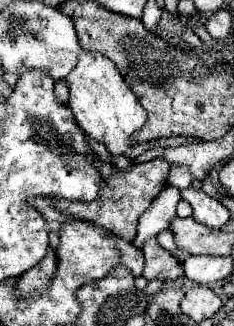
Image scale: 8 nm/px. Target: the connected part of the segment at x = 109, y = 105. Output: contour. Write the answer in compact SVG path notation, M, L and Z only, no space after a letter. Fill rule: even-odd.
M81 51L77 65L63 81L69 87L69 107L79 127L95 141L103 143L111 155L123 155L125 149L131 147L129 143L131 133L143 127L147 113L139 105L135 93L127 87L123 77L119 75L115 63L111 63L107 57L99 53Z

